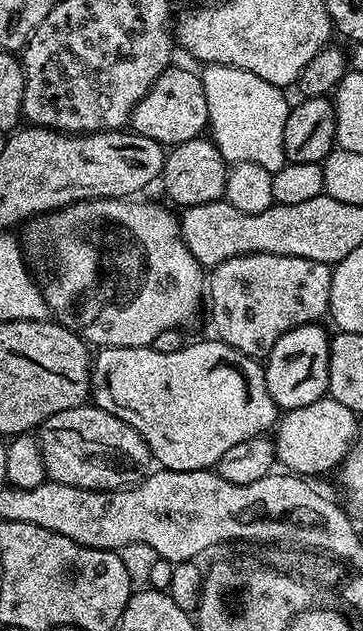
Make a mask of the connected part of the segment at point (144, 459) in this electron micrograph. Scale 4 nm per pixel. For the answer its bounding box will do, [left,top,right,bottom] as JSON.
[37,405,153,491]

